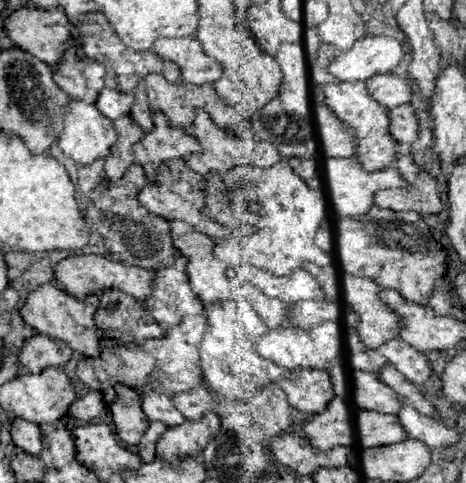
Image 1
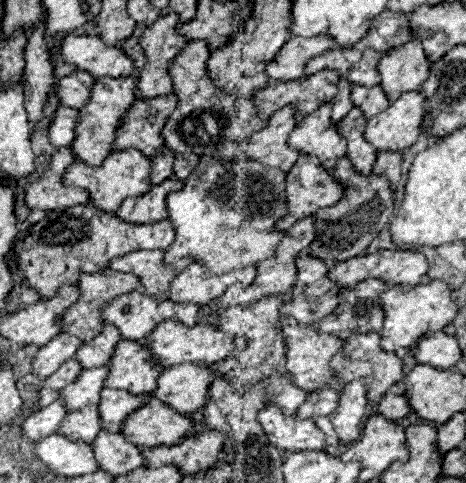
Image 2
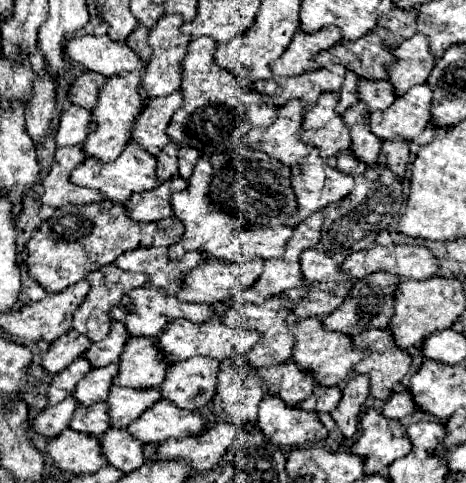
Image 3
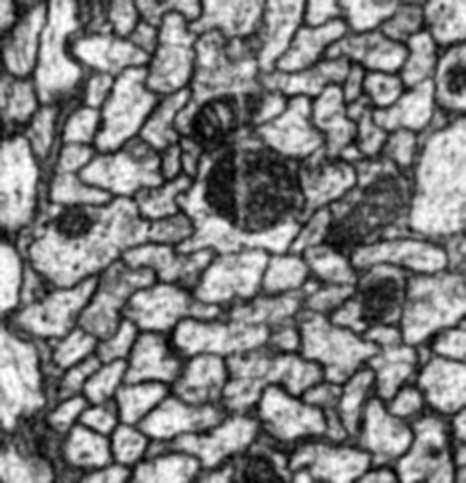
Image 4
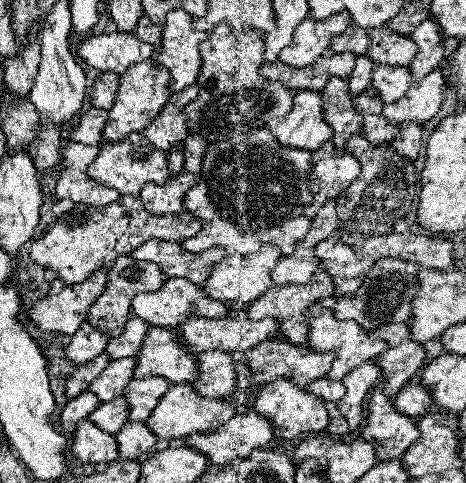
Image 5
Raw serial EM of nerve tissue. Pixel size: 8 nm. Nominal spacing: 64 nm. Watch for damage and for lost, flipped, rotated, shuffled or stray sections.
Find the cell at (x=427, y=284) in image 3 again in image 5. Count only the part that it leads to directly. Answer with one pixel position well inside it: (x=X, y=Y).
(x=446, y=299)

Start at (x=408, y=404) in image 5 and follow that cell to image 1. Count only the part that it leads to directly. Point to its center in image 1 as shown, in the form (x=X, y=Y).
(x=86, y=408)

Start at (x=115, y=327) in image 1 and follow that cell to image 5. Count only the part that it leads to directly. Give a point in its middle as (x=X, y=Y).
(x=387, y=296)

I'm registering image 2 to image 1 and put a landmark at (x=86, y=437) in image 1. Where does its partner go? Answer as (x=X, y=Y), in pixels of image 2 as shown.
(x=387, y=438)

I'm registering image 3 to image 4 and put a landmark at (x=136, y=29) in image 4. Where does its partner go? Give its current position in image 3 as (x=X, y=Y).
(x=136, y=29)

